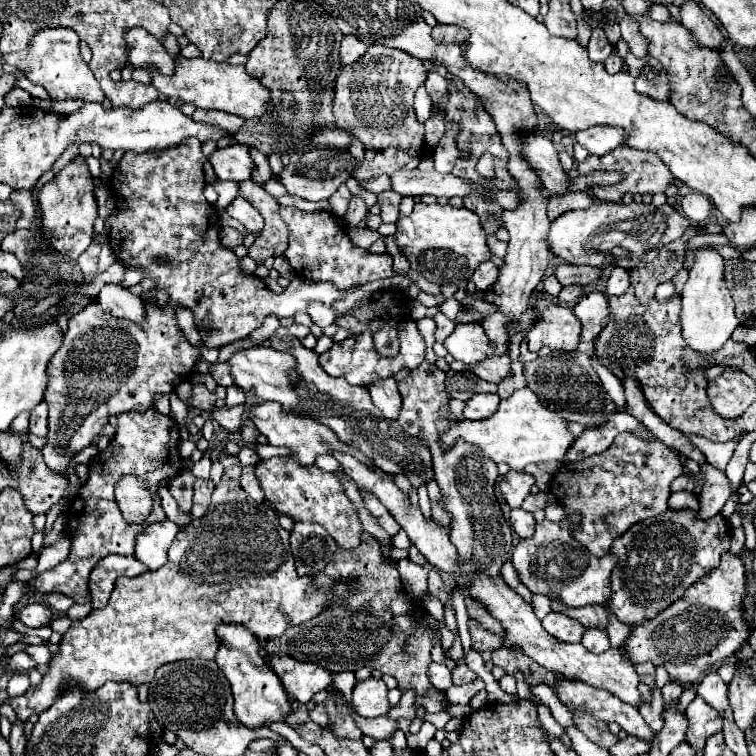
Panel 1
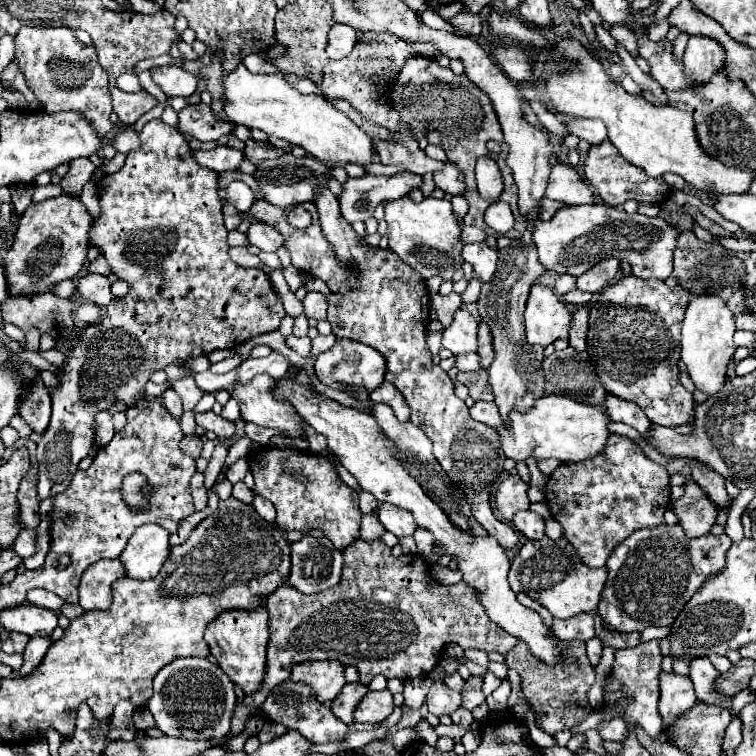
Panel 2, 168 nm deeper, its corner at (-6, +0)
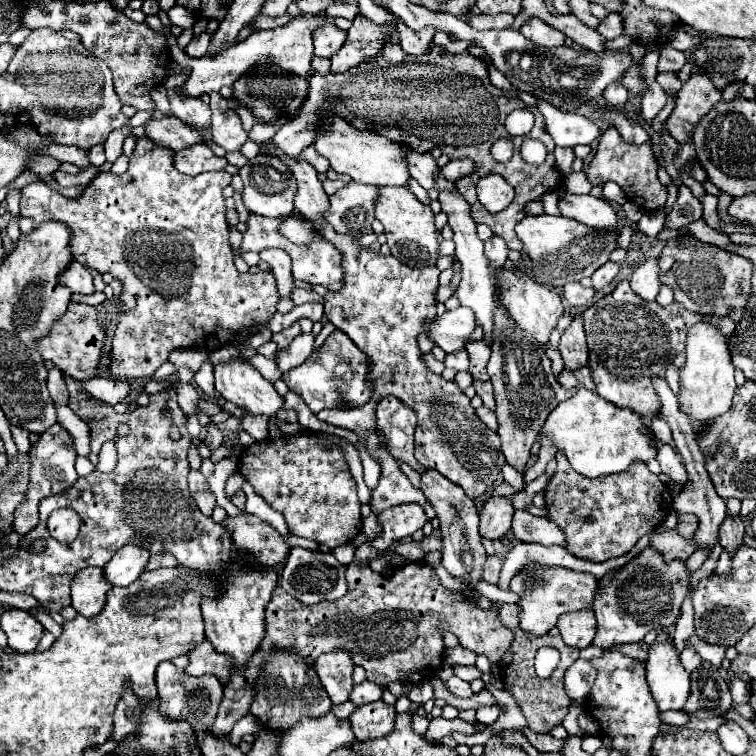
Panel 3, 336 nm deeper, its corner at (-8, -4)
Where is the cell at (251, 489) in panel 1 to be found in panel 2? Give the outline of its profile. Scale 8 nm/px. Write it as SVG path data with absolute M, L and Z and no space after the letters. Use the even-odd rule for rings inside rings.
M238 482L238 484L234 484L234 492L232 492L232 496L236 498L236 500L240 500L240 502L244 502L244 504L250 504L252 500L254 500L254 494L252 494L252 490L244 484L244 482Z

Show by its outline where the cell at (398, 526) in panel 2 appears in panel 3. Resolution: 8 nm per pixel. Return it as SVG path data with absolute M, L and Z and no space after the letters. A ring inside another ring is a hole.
M398 504L386 508L378 514L378 520L384 528L384 536L378 542L384 544L384 548L390 548L394 540L414 536L428 522L420 504Z

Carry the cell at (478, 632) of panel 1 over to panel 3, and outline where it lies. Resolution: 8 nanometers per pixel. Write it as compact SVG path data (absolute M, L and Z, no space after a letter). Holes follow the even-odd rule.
M350 562L346 566L346 580L348 594L344 598L334 602L324 600L312 606L300 604L280 586L274 588L274 596L266 608L268 632L264 644L248 662L244 674L230 676L220 712L210 728L212 734L228 736L232 726L250 714L254 684L272 650L292 650L306 664L312 664L322 652L346 650L352 662L366 670L370 682L386 688L390 682L418 684L432 680L442 666L444 632L456 634L464 648L488 656L492 664L498 664L514 642L514 632L500 622L496 604L490 610L482 610L476 602L446 590L436 572L426 564L408 562L386 576L374 572L368 562Z

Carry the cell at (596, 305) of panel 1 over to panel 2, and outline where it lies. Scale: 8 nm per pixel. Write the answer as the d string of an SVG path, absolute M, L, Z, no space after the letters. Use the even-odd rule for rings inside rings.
M588 306L578 308L572 314L572 326L570 326L570 346L578 352L586 350L586 332L588 332Z

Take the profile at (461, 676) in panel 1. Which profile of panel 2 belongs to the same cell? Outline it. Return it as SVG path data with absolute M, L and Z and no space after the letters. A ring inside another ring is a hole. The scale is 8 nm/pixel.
M470 676L466 680L464 690L462 690L462 706L468 708L468 710L474 710L484 700L486 700L486 696L482 692L482 678L480 676Z

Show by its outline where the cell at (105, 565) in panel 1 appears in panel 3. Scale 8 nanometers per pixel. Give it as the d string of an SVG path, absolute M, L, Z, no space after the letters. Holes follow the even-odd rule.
M84 568L84 572L78 572L76 580L72 580L72 608L86 618L100 614L110 588L112 584L104 578L102 568Z

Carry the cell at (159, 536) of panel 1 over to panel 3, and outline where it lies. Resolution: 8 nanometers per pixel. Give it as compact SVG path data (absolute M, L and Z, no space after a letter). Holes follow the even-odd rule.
M126 544L104 566L104 574L108 582L112 582L114 586L130 586L146 570L148 558L150 558L150 550L140 548L136 544Z

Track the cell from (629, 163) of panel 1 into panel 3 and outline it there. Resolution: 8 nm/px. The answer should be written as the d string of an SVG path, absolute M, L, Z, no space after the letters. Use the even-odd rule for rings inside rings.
M606 128L604 134L600 136L598 150L588 166L588 182L592 186L602 186L604 182L612 180L624 190L628 200L638 202L638 206L646 204L648 210L656 210L662 208L668 198L666 186L660 184L656 170L658 164L656 158L652 156L652 148L632 148L632 144L624 144L624 140L620 140L620 134L616 134L614 128Z

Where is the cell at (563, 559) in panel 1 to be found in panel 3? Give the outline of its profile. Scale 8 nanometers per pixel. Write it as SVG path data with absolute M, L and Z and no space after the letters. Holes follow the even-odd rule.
M536 562L526 564L510 580L510 590L514 590L520 596L520 610L522 610L520 626L536 636L546 634L558 624L558 618L562 614L592 608L592 602L598 592L598 584L600 580L588 572L574 572L562 566L544 566Z

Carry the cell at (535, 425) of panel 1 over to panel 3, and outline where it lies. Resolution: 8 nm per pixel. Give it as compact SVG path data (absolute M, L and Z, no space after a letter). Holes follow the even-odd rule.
M580 388L574 396L560 402L546 418L540 436L548 436L550 442L562 450L576 472L588 478L622 472L630 462L648 462L656 458L656 450L650 446L648 428L642 416L608 404L600 394Z

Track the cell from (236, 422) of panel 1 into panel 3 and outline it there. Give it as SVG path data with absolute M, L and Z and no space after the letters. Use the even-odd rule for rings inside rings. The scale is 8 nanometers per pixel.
M210 422L210 424L206 426L206 438L204 438L204 442L208 444L210 450L218 448L218 446L224 442L224 434L222 434L222 430L220 430L214 422Z

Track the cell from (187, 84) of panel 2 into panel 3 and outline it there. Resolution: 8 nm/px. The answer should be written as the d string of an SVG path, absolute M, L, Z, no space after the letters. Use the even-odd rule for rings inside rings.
M178 88L168 90L168 100L172 106L172 114L178 116L180 120L184 120L186 124L202 130L206 144L210 144L212 142L212 136L210 136L212 130L210 130L210 108L208 108L208 104L204 104L200 98L182 94Z

